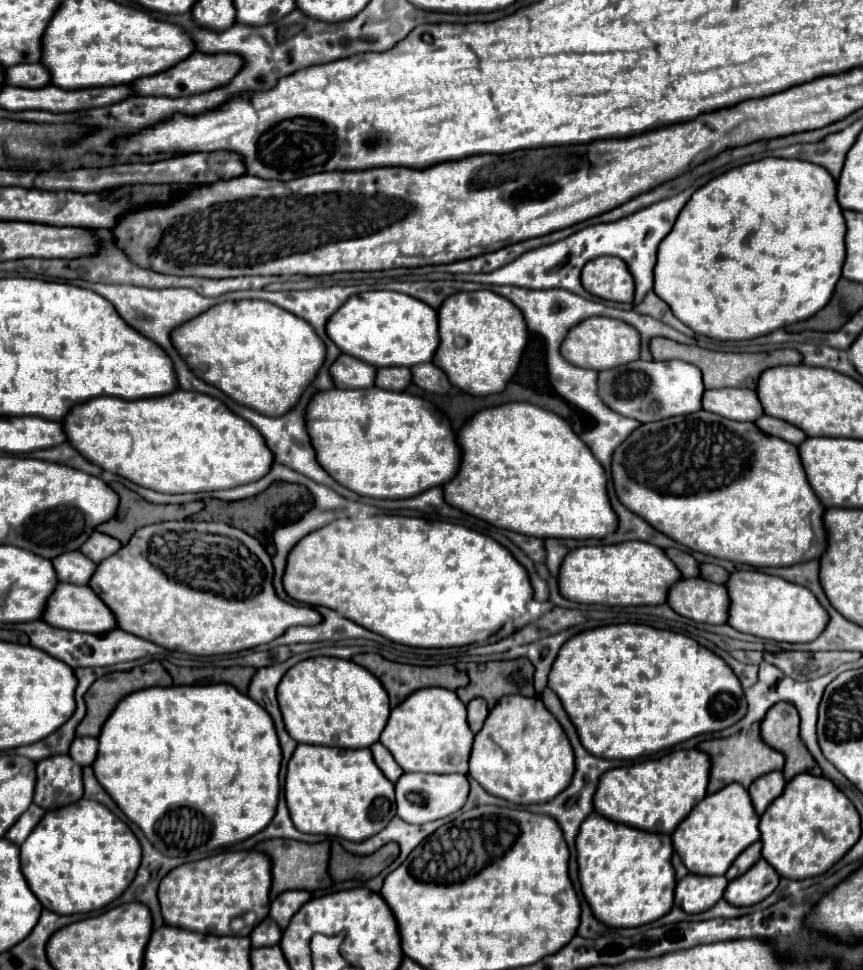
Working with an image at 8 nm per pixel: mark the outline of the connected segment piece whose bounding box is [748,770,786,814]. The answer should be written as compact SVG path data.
M776 770L776 772L770 772L770 774L764 774L760 776L758 780L754 780L748 788L750 796L752 796L752 802L754 802L754 808L758 814L762 814L772 800L776 800L782 790L786 786L786 780L784 780L784 774L782 770Z

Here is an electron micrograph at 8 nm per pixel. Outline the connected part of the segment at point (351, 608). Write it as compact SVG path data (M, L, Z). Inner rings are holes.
M376 514L376 516L352 516L352 518L340 518L332 524L326 524L320 530L310 532L304 536L286 558L286 570L282 576L282 586L286 594L298 602L310 604L310 606L326 606L330 610L336 610L340 616L356 622L358 626L376 632L392 642L416 646L416 648L452 648L452 646L466 646L472 642L484 642L488 636L492 636L496 630L500 630L506 622L510 622L516 612L532 600L532 586L528 582L526 570L514 560L514 556L500 546L490 536L484 536L480 532L474 532L460 524L450 522L438 522L438 520L424 520L424 518L408 518L408 516L390 516L390 514Z

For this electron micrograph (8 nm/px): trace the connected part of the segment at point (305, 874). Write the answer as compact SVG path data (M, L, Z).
M264 840L256 846L256 850L266 852L272 858L272 890L270 898L276 898L286 890L320 890L330 888L332 878L328 874L328 858L330 858L330 842L306 844L298 840Z

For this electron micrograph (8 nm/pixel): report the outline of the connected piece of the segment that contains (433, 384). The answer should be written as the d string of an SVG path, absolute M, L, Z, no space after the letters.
M432 362L416 364L416 368L410 368L410 372L412 372L412 382L426 392L446 394L450 390L450 382L448 382L446 374Z

